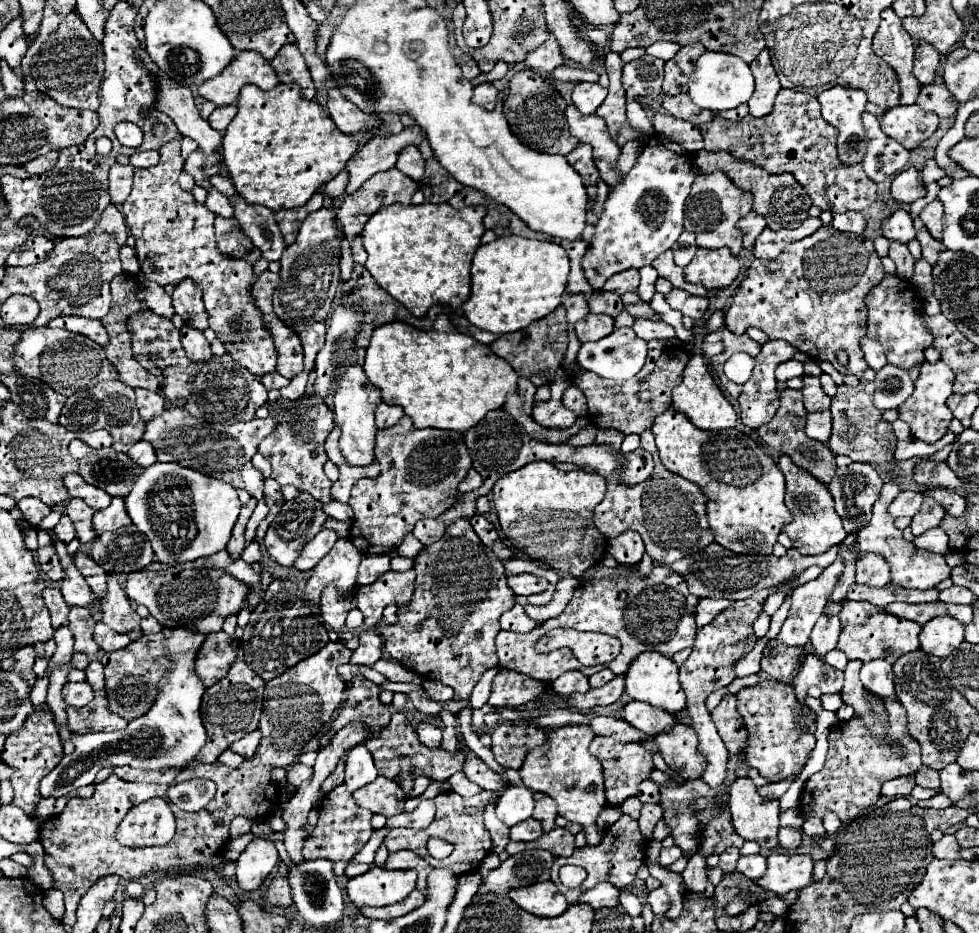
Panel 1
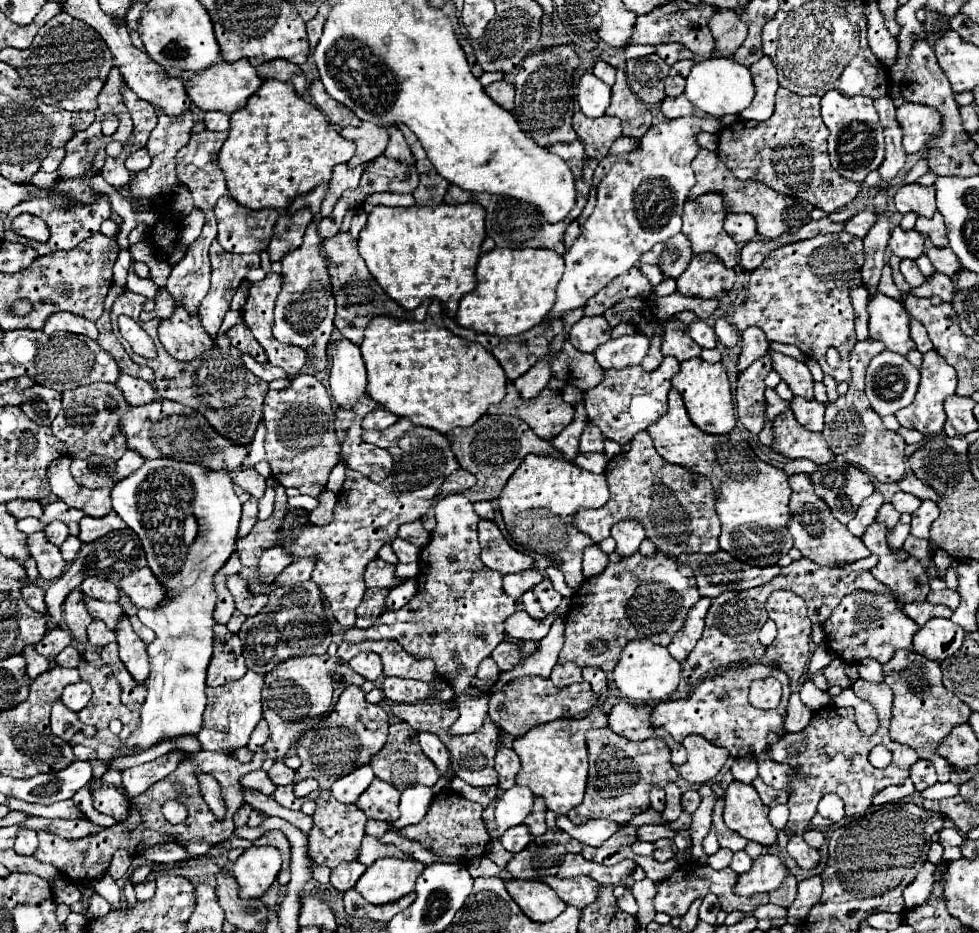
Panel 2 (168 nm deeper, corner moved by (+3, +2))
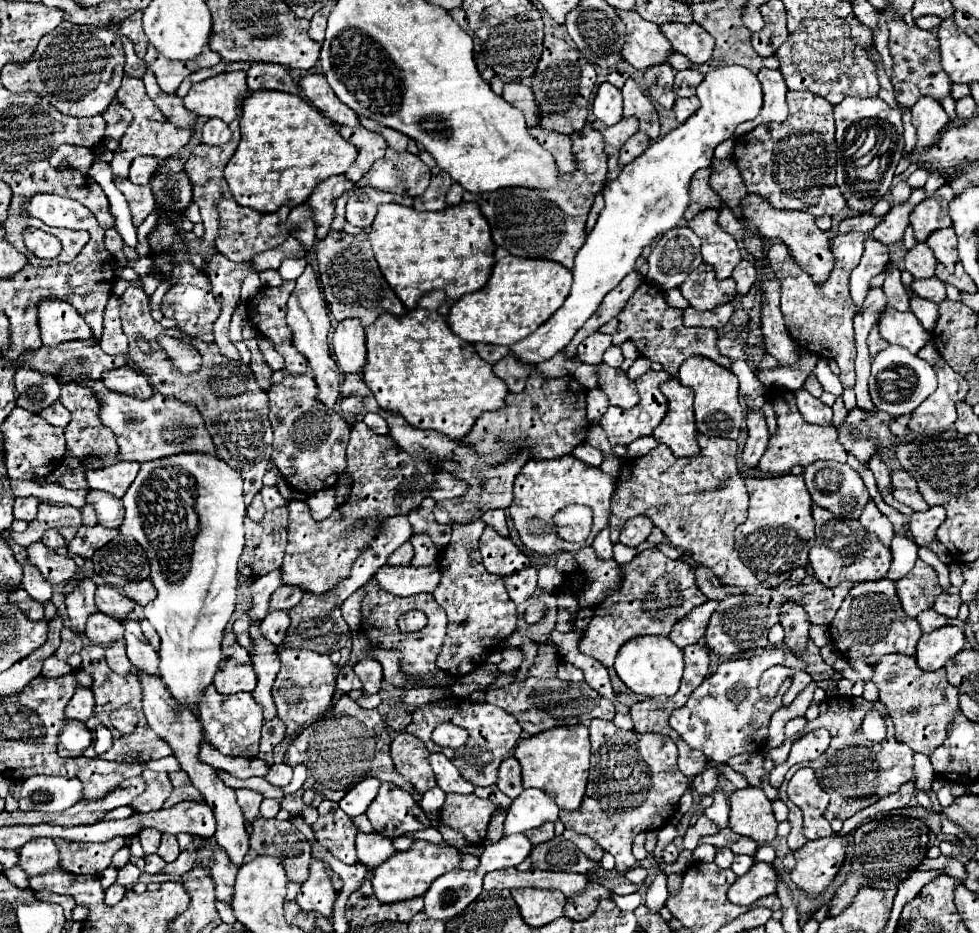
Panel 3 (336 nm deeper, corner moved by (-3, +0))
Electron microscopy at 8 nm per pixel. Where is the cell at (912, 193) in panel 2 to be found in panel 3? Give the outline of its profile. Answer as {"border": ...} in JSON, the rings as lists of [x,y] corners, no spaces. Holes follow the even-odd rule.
{"border":[[[943,185],[933,193],[933,197],[923,199],[911,213],[911,225],[915,231],[917,241],[925,241],[929,233],[949,227],[951,217],[947,213],[947,203],[953,199],[953,189],[949,185]]]}

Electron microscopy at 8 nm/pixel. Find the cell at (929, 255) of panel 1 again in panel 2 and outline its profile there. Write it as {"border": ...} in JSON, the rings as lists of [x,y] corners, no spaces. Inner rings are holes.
{"border":[[[927,241],[925,255],[931,259],[931,263],[933,263],[933,267],[935,267],[937,273],[943,273],[947,277],[953,277],[953,275],[959,273],[959,259],[955,259],[955,253],[949,247],[937,249],[937,247],[933,247]]]}

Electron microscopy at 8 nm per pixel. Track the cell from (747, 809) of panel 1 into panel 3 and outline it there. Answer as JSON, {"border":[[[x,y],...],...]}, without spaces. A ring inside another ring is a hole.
{"border":[[[757,787],[737,789],[729,795],[729,827],[759,845],[771,845],[777,837],[777,819],[771,801]]]}

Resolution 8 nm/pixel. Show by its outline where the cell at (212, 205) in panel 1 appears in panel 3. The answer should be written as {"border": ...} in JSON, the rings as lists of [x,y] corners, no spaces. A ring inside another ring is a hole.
{"border":[[[223,199],[217,209],[219,209],[221,227],[219,227],[219,237],[215,241],[215,247],[231,261],[251,261],[257,253],[275,249],[289,237],[289,231],[285,227],[289,207],[281,207],[277,209],[277,213],[257,213],[255,209],[237,205],[235,199]]]}

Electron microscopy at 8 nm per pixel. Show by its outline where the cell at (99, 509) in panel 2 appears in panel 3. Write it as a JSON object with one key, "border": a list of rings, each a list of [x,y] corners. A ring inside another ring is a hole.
{"border":[[[89,491],[85,495],[85,501],[95,507],[97,523],[105,527],[121,527],[123,523],[123,503],[121,499],[105,493],[105,491]]]}

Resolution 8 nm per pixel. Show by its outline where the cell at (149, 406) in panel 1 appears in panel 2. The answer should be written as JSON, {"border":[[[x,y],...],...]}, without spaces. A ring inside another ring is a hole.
{"border":[[[119,375],[115,385],[121,389],[125,401],[133,407],[139,407],[139,405],[147,405],[155,399],[155,389],[151,383],[143,381],[143,379],[137,379],[137,377],[131,377],[131,375]]]}

